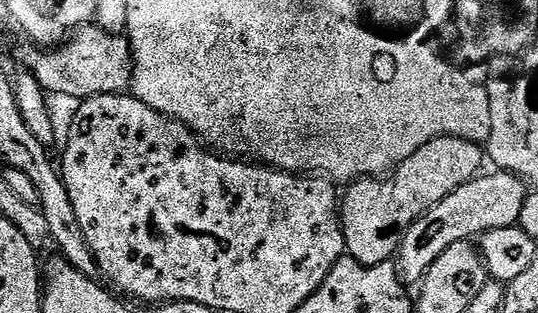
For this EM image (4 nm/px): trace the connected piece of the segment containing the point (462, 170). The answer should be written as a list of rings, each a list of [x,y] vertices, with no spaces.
[[[443,135],[429,141],[429,145],[421,145],[413,157],[400,163],[386,177],[354,180],[341,195],[343,246],[346,254],[366,267],[394,260],[399,250],[401,233],[406,231],[407,226],[433,209],[433,205],[445,201],[449,193],[461,189],[461,185],[476,178],[484,170],[483,163],[485,151],[480,144]]]

